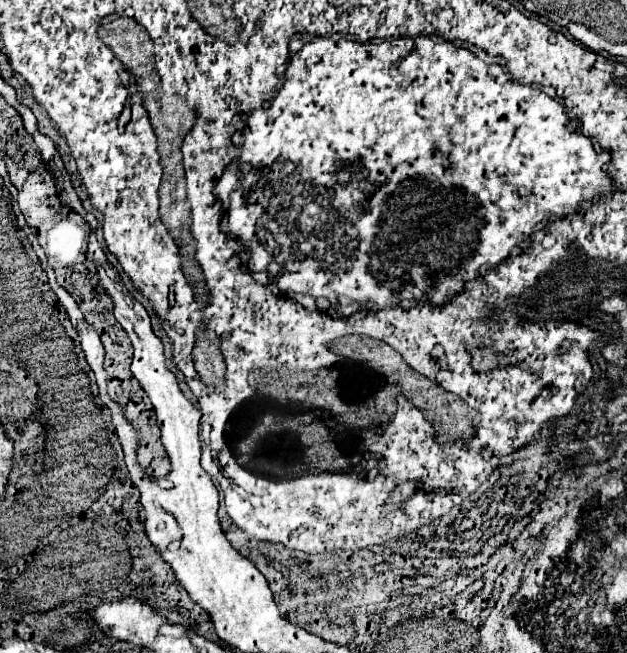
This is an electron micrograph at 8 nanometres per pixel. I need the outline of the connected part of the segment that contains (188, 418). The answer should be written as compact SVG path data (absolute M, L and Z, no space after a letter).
M111 265L99 267L97 273L99 273L99 279L101 279L103 287L113 297L115 319L121 323L121 327L127 331L127 335L129 335L129 339L133 343L135 355L133 355L133 363L131 363L131 373L137 377L137 381L141 383L141 387L145 389L145 393L149 395L149 399L151 399L151 403L155 407L157 425L161 429L161 441L163 441L163 447L165 447L167 457L171 461L171 469L173 469L173 465L199 465L201 445L199 445L197 433L199 433L201 413L181 393L175 375L165 367L163 343L159 341L159 337L155 337L155 333L151 329L151 319L149 319L145 307L127 291L123 281L115 281L117 279L117 271Z

